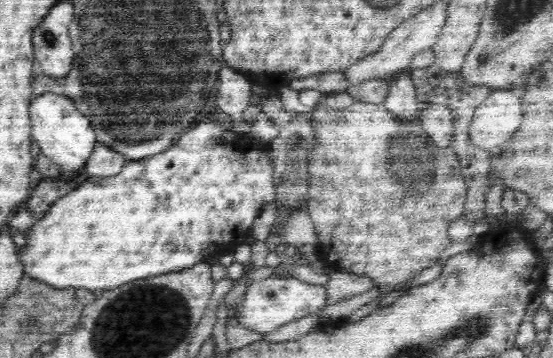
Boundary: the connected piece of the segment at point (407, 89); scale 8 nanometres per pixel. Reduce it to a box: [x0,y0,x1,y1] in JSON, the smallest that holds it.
[384,71,419,122]

